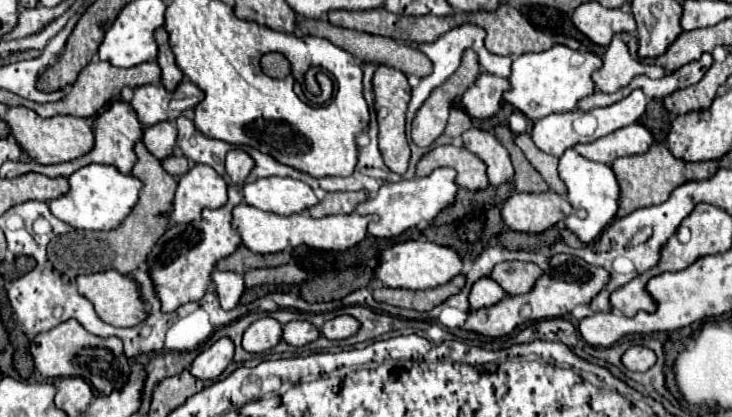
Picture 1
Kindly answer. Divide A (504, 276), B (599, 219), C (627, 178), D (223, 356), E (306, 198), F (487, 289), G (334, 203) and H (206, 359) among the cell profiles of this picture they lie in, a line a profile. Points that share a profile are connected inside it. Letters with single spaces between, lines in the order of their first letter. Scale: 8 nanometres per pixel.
A
B
C
D H
E
F
G

